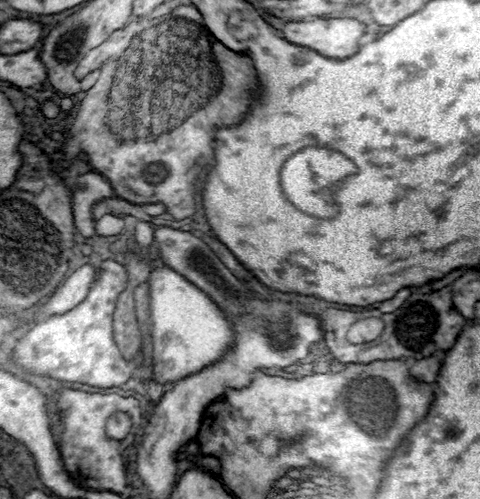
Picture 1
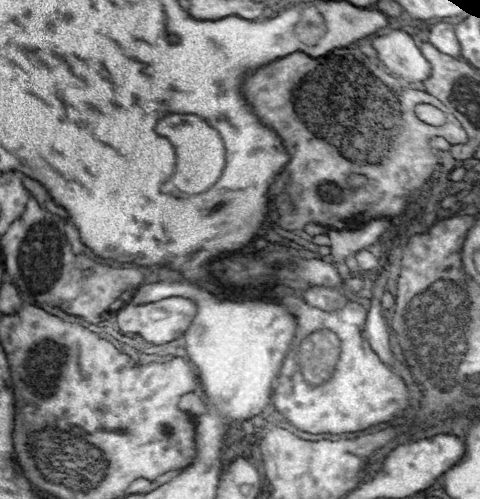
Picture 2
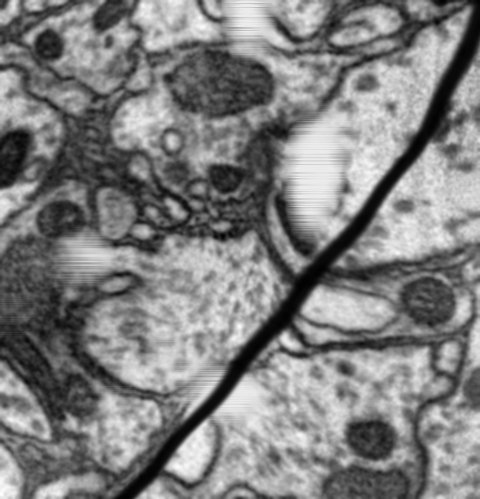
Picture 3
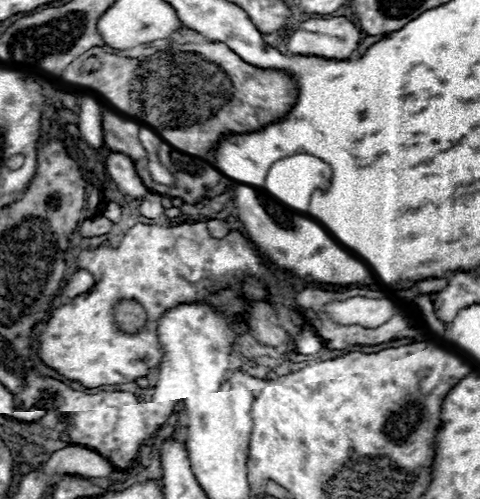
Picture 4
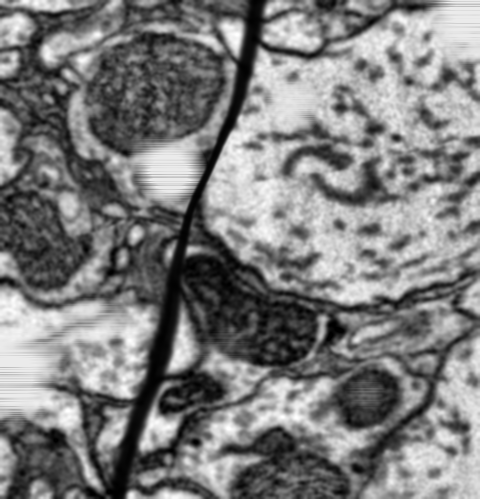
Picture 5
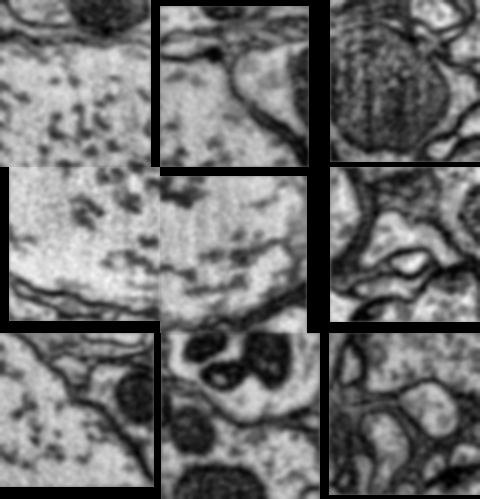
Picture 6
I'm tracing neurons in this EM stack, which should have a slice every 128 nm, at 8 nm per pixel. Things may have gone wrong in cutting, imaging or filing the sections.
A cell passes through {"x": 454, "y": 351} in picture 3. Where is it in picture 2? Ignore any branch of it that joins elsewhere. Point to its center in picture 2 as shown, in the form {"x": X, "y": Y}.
{"x": 7, "y": 301}

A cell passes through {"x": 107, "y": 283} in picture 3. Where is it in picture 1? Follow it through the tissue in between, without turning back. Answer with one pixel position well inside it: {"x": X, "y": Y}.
{"x": 76, "y": 290}

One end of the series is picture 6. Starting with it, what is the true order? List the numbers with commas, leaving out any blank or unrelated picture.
6, 5, 1, 2, 4, 3

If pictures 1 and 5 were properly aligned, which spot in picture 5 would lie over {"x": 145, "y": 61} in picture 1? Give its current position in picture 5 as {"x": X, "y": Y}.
{"x": 149, "y": 74}

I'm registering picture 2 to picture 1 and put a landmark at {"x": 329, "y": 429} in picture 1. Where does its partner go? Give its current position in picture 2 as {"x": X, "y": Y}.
{"x": 83, "y": 397}

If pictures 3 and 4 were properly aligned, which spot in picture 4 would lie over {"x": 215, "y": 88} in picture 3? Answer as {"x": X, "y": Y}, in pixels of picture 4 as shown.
{"x": 186, "y": 97}

